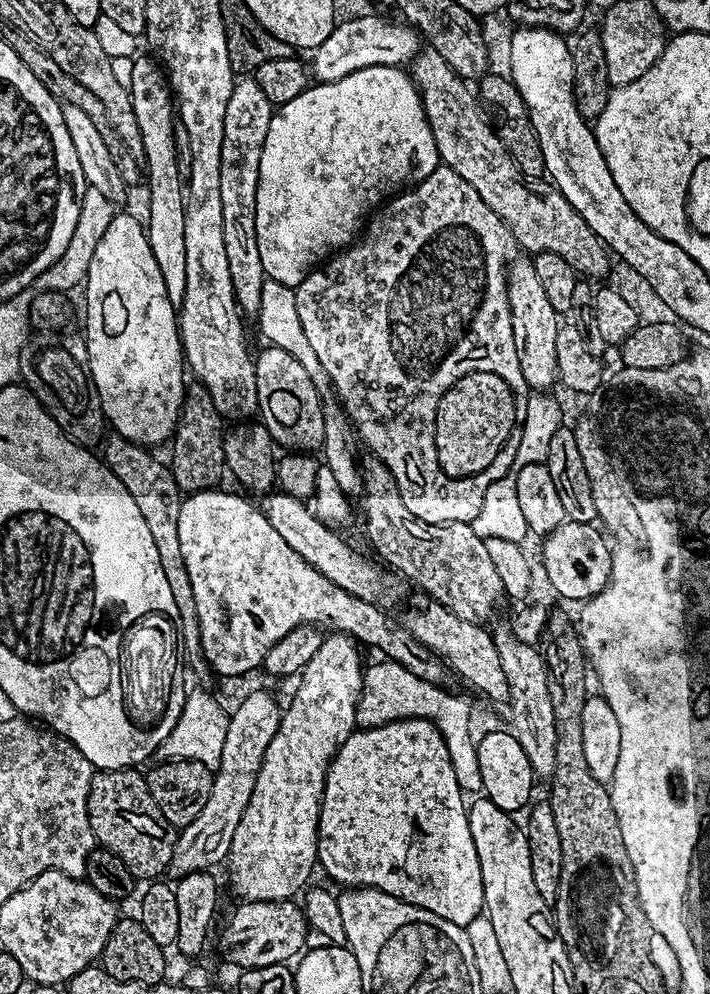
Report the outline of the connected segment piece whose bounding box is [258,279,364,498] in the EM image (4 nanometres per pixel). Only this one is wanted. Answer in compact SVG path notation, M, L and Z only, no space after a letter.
M265 279L258 319L260 319L260 332L268 339L267 343L271 347L286 350L286 354L298 358L298 362L306 366L306 374L310 374L310 382L314 382L320 400L324 404L323 463L332 471L334 478L338 481L338 486L342 486L342 490L348 497L359 497L364 490L364 478L360 475L358 451L356 452L358 440L354 435L351 420L340 407L340 401L336 399L336 394L332 391L332 380L326 374L326 370L322 370L322 362L318 362L318 354L314 354L314 346L306 342L306 330L302 330L302 321L298 318L296 289L282 286L282 282Z

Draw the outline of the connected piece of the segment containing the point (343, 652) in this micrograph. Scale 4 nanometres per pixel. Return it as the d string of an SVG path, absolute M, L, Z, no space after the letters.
M333 631L324 636L322 646L318 646L318 654L314 654L299 673L292 703L283 709L278 734L274 734L274 738L270 738L270 746L266 746L262 766L254 782L254 794L250 794L250 802L246 802L238 830L234 830L234 842L230 842L226 868L232 871L233 890L244 900L274 902L293 899L297 895L295 892L299 893L309 883L312 867L317 867L318 818L326 774L334 754L357 727L356 707L364 685L365 669L365 665L360 664L360 651L361 645L351 636Z

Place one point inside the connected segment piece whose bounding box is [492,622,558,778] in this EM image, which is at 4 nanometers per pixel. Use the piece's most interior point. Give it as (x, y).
(528, 702)

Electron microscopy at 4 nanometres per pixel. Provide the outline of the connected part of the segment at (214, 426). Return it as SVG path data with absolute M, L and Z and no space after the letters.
M192 382L184 389L184 401L180 407L180 421L172 433L170 447L172 460L170 467L178 482L181 493L206 492L217 487L216 484L226 476L224 463L224 434L226 421L214 406L214 398L210 398L210 390L199 382Z

